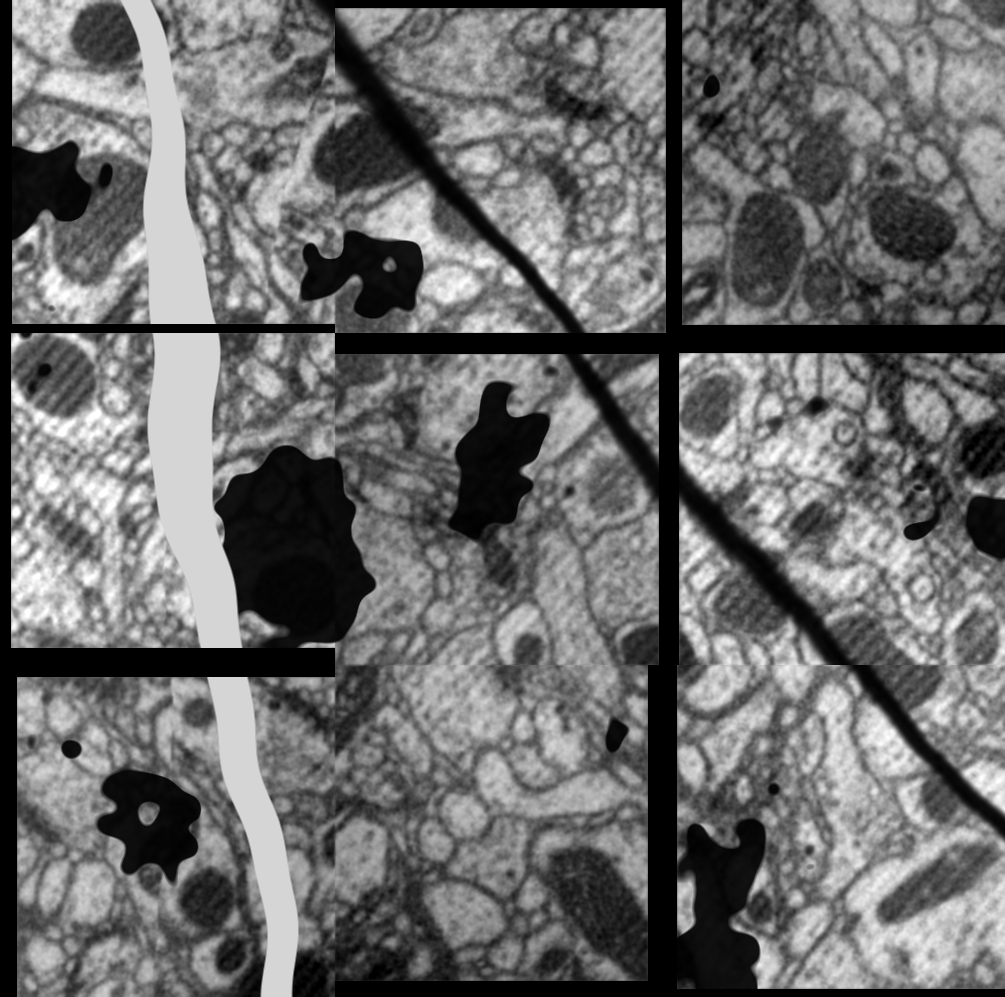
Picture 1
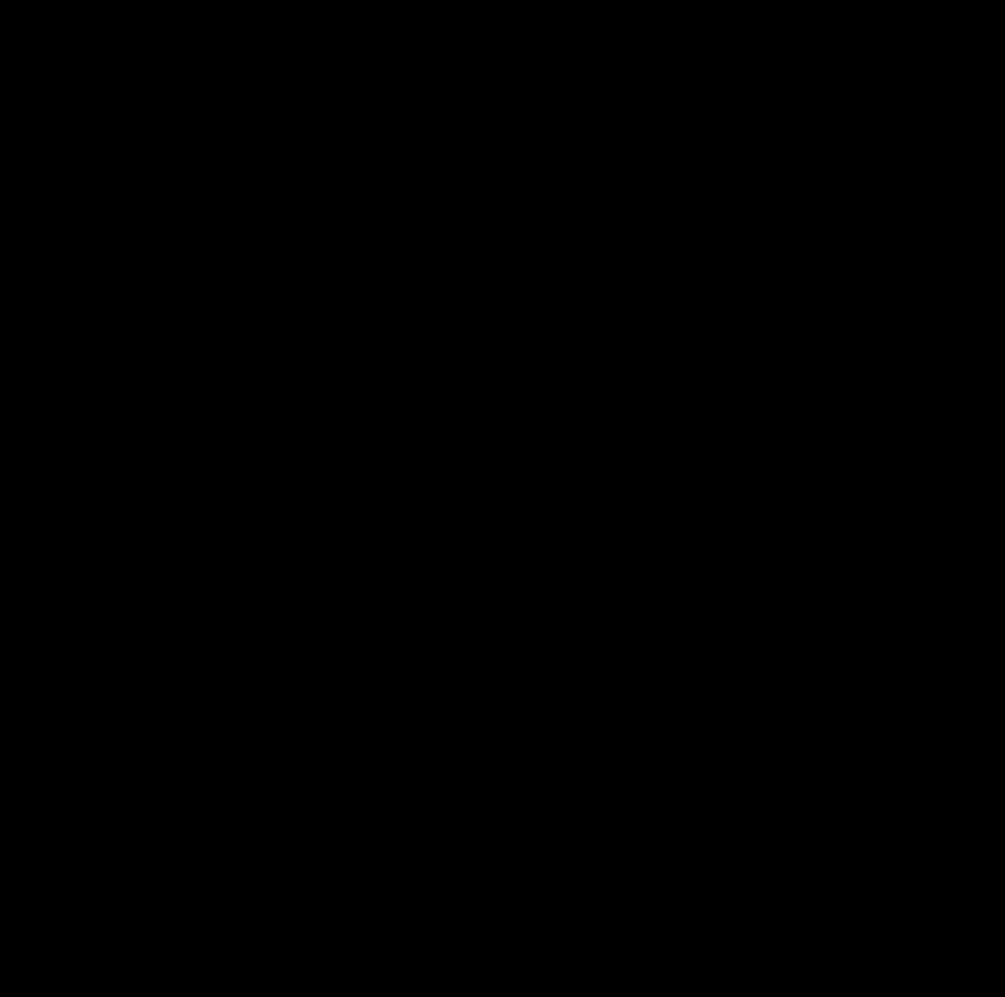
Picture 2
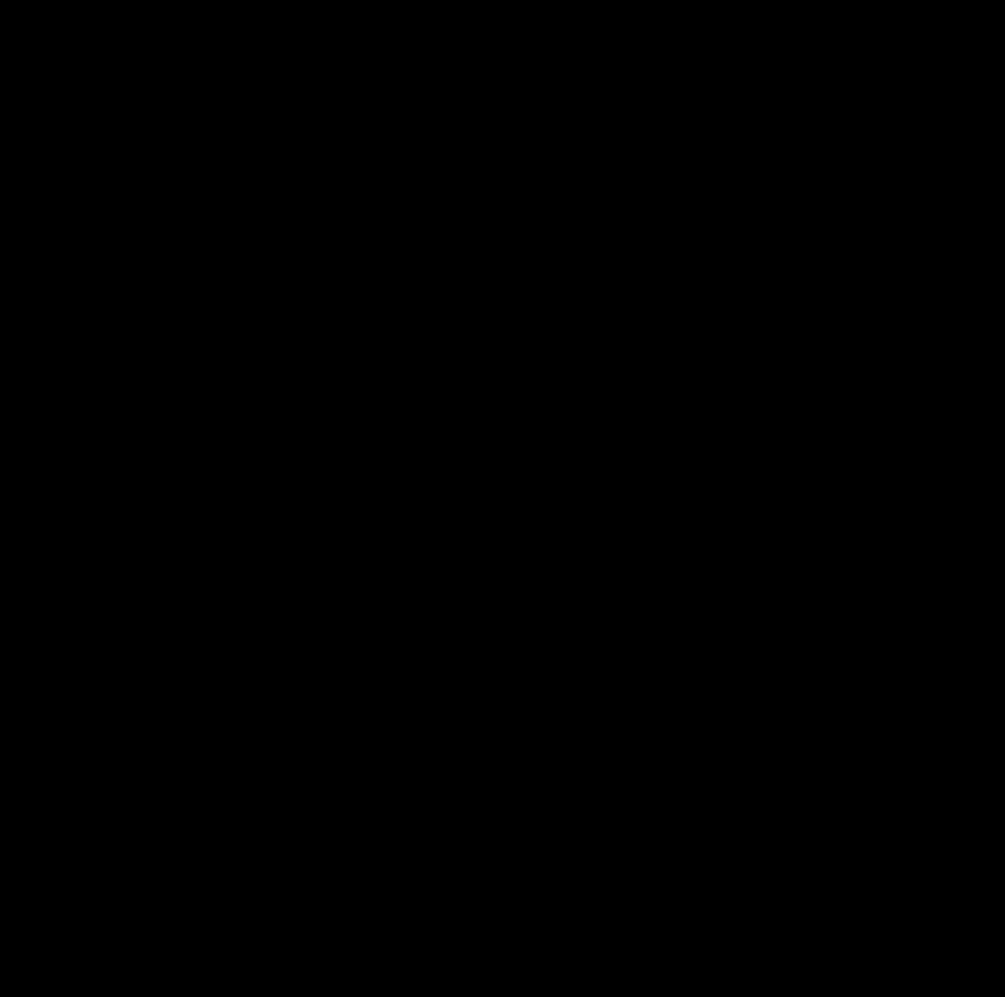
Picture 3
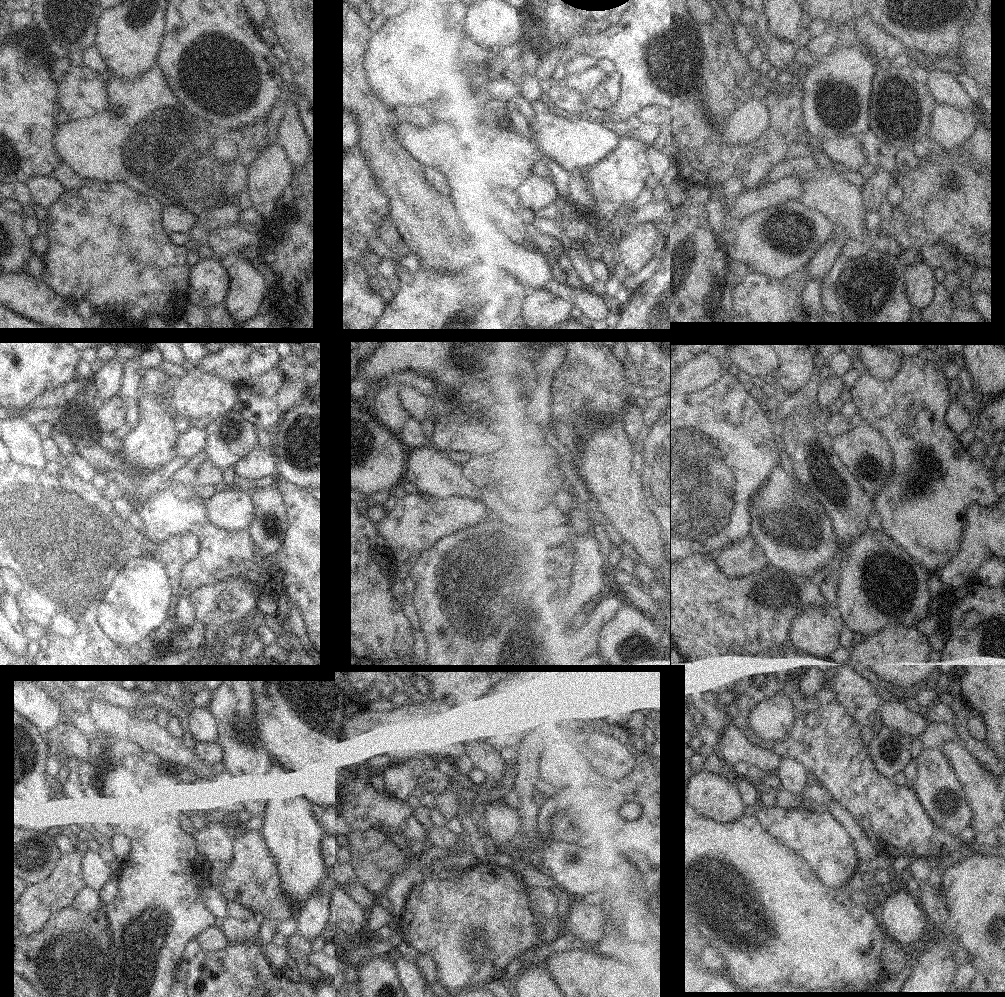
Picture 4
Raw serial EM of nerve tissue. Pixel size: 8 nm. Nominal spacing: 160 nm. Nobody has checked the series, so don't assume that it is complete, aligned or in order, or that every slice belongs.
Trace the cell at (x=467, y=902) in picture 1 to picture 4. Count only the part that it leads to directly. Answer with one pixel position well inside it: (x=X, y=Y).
(x=592, y=983)

